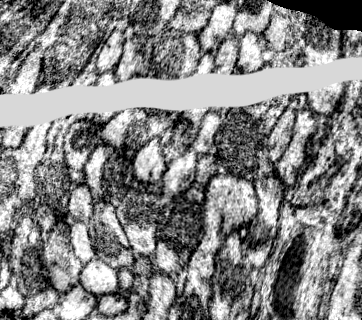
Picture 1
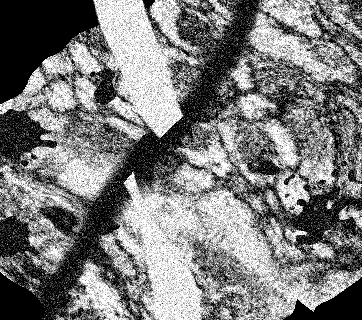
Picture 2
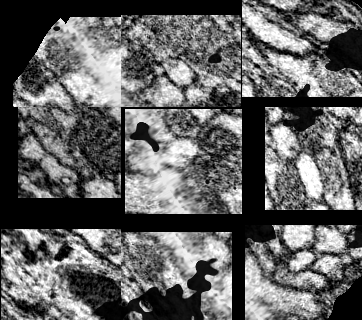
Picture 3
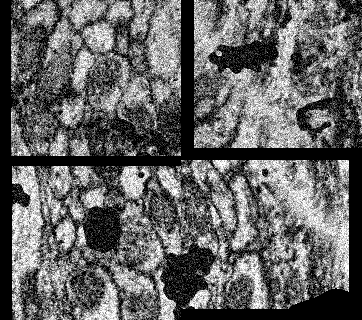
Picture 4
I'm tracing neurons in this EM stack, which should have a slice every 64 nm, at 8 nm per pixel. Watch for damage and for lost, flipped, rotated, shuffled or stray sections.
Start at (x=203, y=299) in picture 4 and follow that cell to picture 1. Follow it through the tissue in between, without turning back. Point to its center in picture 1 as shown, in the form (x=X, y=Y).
(x=278, y=33)

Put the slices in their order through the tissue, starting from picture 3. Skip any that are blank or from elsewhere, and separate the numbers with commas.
3, 1, 2, 4

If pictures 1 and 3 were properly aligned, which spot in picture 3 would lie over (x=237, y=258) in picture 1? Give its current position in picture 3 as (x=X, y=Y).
(x=132, y=245)

